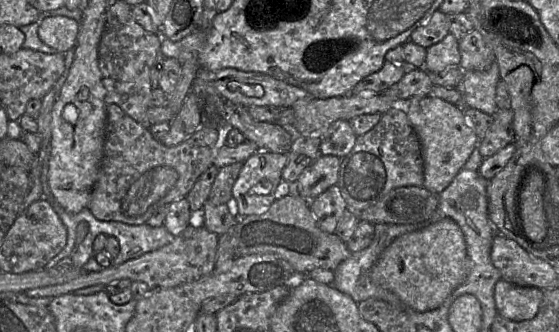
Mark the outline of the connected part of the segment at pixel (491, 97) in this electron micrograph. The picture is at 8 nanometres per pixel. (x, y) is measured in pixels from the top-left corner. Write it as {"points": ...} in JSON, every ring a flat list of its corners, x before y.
{"points":[[495,60,485,71,464,71,461,82,455,88,462,94,466,107,493,115,498,109,496,87,499,80,499,66]]}

